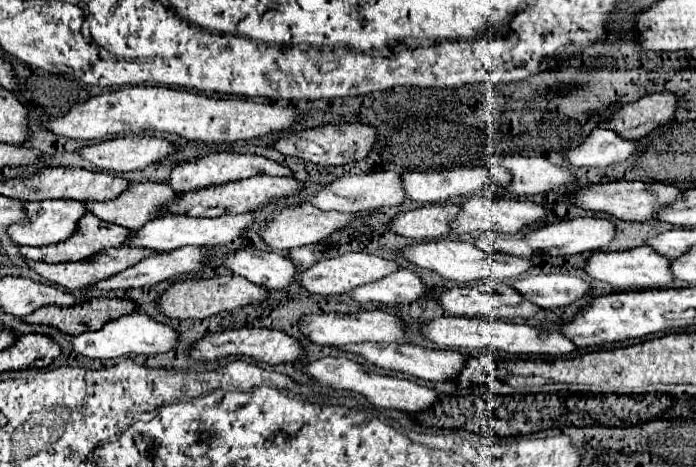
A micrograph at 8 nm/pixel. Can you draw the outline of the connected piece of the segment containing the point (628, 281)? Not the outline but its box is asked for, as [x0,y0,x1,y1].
[585,247,671,291]

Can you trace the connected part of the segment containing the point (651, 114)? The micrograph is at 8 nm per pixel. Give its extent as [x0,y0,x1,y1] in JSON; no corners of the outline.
[599,93,677,139]

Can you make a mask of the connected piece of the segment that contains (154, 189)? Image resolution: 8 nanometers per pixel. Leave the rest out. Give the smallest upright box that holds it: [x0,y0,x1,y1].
[85,181,175,229]

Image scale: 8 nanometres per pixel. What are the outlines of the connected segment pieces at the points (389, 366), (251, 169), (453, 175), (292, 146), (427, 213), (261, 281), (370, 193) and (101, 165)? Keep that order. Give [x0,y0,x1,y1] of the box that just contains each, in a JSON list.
[[335,343,467,381],[171,151,291,191],[401,167,507,203],[275,123,377,165],[389,203,459,239],[223,247,297,289],[307,171,407,213],[77,135,173,173]]

